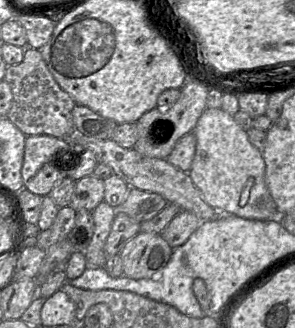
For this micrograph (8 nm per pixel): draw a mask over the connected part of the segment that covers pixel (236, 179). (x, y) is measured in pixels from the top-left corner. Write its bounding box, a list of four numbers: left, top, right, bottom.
[188,108,278,220]

